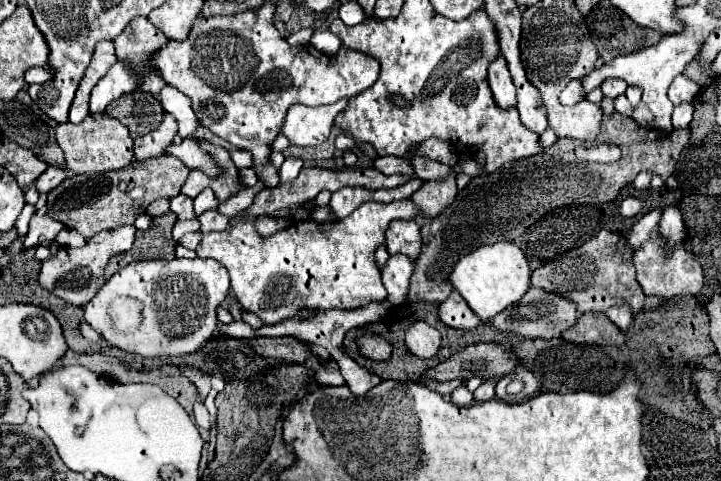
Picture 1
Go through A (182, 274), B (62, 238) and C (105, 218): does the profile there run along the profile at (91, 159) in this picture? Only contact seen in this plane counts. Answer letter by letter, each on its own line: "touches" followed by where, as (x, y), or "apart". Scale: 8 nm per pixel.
A: apart
B: apart
C: touches (101, 171)

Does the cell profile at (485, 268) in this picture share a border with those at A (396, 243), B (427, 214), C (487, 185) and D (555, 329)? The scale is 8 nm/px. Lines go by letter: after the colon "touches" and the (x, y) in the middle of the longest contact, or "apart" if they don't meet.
A: apart
B: apart
C: touches (468, 253)
D: touches (510, 304)

